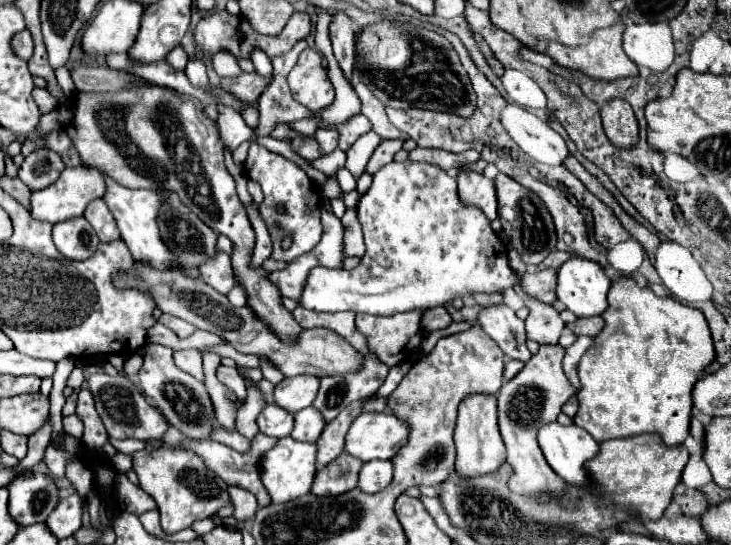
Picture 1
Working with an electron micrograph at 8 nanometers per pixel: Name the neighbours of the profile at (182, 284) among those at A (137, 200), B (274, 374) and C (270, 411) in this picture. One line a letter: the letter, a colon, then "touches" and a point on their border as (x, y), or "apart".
A: touches (167, 270)
B: touches (274, 366)
C: apart

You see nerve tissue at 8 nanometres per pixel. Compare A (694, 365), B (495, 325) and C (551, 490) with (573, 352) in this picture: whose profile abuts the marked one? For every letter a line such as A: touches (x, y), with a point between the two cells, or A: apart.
A: touches (578, 365)
B: apart
C: touches (565, 374)

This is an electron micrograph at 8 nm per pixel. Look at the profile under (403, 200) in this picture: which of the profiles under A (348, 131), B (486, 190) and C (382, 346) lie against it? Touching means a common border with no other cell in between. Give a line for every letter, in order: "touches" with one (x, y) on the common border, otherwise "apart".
A: apart
B: touches (467, 204)
C: touches (391, 314)

